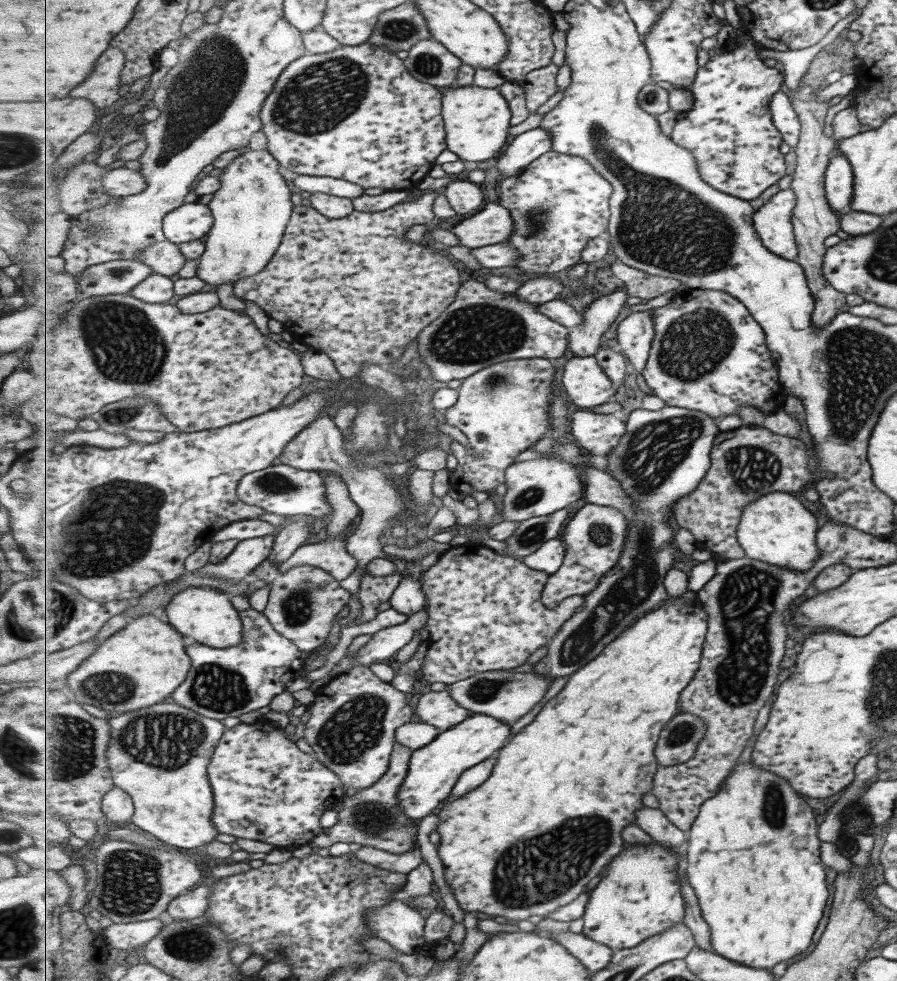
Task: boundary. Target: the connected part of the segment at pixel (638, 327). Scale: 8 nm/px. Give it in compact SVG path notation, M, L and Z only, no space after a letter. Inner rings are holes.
M653 309L633 313L619 323L617 345L629 360L631 370L646 366L655 336Z

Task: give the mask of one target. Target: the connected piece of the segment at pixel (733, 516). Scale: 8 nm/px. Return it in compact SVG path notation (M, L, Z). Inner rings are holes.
M743 426L735 430L720 431L711 453L712 465L707 476L695 491L679 499L675 503L674 519L679 527L691 530L697 537L697 548L708 549L716 560L742 559L746 557L743 545L739 543L738 528L742 523L745 508L755 500L771 494L771 492L799 492L809 482L813 482L815 474L811 470L811 452L807 450L801 439L774 433L767 427Z

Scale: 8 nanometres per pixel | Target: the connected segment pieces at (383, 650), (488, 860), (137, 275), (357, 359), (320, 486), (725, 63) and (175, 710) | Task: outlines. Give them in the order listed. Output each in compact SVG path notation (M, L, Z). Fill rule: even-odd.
M411 616L409 622L405 622L405 624L377 631L371 641L357 653L353 662L371 666L375 660L388 660L389 656L397 654L403 646L407 646L413 640L415 630L419 629L421 629L421 624L417 624L417 620L413 620L413 616Z
M673 566L666 578L666 589L671 595L670 603L638 619L629 630L619 636L619 639L609 644L599 658L593 659L584 668L571 675L569 684L562 688L561 694L550 699L551 702L546 702L542 707L543 710L540 710L534 720L516 733L510 743L498 752L499 758L489 780L473 792L465 794L463 798L453 800L451 804L445 803L436 812L440 822L437 831L441 835L441 845L437 846L437 851L442 862L445 862L443 867L447 870L446 883L453 890L454 898L463 911L483 912L494 917L505 916L506 919L514 921L528 920L531 916L545 917L555 912L557 908L561 908L561 906L545 906L545 904L569 904L575 898L579 898L585 892L583 888L587 888L591 880L599 876L603 868L611 864L613 858L619 856L623 848L626 848L623 830L629 824L637 824L638 811L645 807L643 796L651 793L655 786L655 774L660 767L658 756L655 754L661 732L665 730L671 719L681 712L682 692L686 690L691 680L694 680L702 666L710 613L707 613L703 605L697 601L697 594L692 594L689 579L690 575L687 572Z
M112 260L104 264L97 264L87 268L87 271L79 276L79 292L82 296L107 296L110 294L130 293L135 286L147 280L154 274L153 268L139 262L139 260Z
M433 191L422 195L415 202L405 202L391 208L384 212L360 212L354 211L351 215L345 218L331 218L319 213L314 207L310 206L296 206L294 215L292 216L289 226L287 226L286 234L283 236L281 246L275 252L275 256L271 259L266 271L261 272L258 276L243 278L235 283L234 292L239 298L251 300L256 303L269 318L279 320L285 325L286 330L292 335L293 340L301 342L312 350L318 350L321 353L327 353L335 364L343 377L351 378L351 376L358 376L359 372L363 370L365 364L379 364L387 367L391 362L396 361L401 354L405 354L407 346L418 338L419 333L427 328L431 323L435 322L439 316L451 306L457 298L461 284L461 270L455 266L455 262L451 258L447 258L443 254L443 250L429 250L423 244L411 242L405 238L407 230L415 224L423 224L431 227L437 221L435 212L433 212L433 202L440 192Z
M275 465L244 476L238 486L238 495L247 504L294 520L302 514L306 518L324 518L329 522L333 514L333 505L327 498L326 481L317 471L304 471L293 465Z
M741 26L734 34L734 39L728 43L725 51L715 53L708 63L699 69L691 86L695 97L694 107L689 111L679 112L679 120L670 138L695 154L703 180L721 192L753 201L787 174L785 154L779 150L784 143L783 133L775 126L771 113L771 102L784 87L785 76L777 68L765 64L761 55L762 46L749 29ZM736 38L741 41L736 43Z
M157 704L151 708L143 708L129 714L119 714L111 720L111 738L108 757L111 773L115 779L115 785L125 789L131 794L135 805L132 822L152 837L157 836L168 846L173 845L195 853L199 847L211 844L217 840L219 829L213 822L215 799L214 788L211 786L210 774L207 774L211 764L211 756L214 756L219 745L219 740L225 734L226 728L223 722L213 718L207 718L191 708L183 708L179 704ZM139 750L143 752L155 752L151 760L143 760Z

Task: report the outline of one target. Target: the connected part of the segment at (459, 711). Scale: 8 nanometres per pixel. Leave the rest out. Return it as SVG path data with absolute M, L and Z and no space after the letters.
M448 688L442 691L430 690L419 696L416 703L417 719L444 730L457 727L473 714L455 701Z

